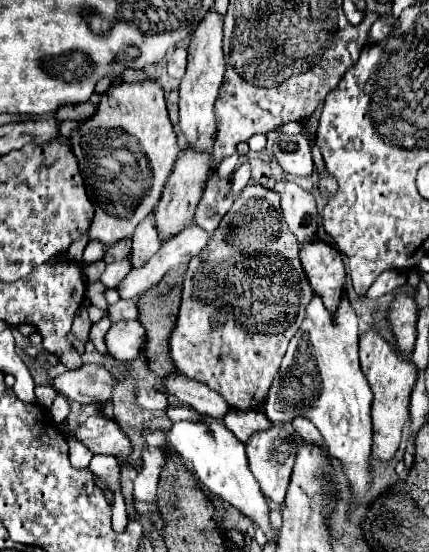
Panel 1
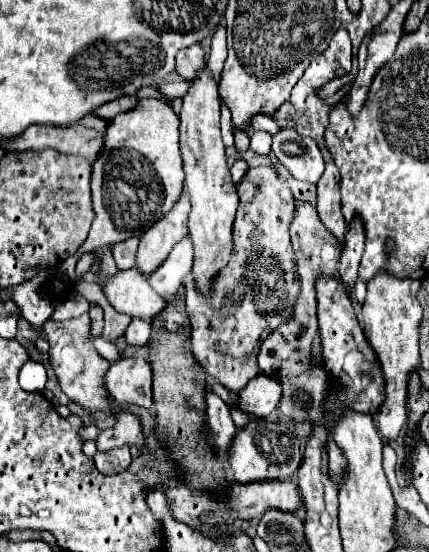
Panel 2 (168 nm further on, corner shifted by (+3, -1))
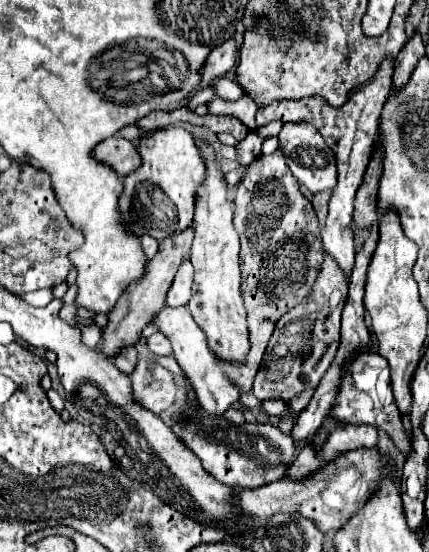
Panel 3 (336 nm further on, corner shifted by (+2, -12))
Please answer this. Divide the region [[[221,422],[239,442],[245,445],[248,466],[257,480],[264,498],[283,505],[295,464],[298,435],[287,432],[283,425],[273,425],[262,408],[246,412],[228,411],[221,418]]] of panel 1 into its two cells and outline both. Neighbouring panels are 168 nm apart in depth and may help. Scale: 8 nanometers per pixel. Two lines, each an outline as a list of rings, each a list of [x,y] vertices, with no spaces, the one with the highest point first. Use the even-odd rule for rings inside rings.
[[[262,408],[257,409],[257,411],[246,412],[228,411],[221,418],[221,422],[243,445],[246,445],[246,441],[250,440],[255,432],[266,431],[273,426]]]
[[[273,425],[266,431],[255,432],[250,440],[246,441],[246,457],[252,475],[257,480],[264,498],[276,504],[283,505],[286,498],[298,448],[297,437],[296,433],[287,432],[283,425]]]

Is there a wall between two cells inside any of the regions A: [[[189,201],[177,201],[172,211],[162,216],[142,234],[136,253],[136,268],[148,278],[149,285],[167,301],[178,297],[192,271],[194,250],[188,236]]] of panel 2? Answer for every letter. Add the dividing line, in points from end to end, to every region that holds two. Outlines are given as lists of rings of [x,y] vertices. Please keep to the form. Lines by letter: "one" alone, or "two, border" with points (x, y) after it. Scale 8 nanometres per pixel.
A: two, border (187, 236), (179, 240), (172, 247), (166, 258), (147, 277)

